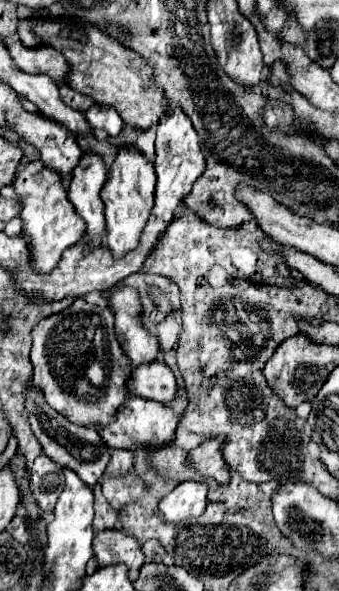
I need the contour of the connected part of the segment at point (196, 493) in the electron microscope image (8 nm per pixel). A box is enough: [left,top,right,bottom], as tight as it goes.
[162,481,208,523]

